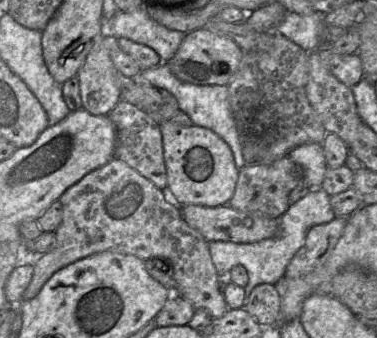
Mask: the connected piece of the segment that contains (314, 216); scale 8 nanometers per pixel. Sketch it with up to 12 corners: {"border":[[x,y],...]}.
{"border":[[310,190],[278,219],[275,237],[208,242],[227,280],[246,268],[245,304],[259,284],[276,284],[313,226],[336,216],[331,196]]}

